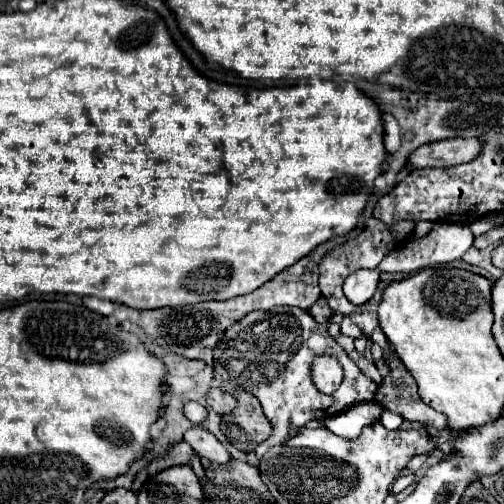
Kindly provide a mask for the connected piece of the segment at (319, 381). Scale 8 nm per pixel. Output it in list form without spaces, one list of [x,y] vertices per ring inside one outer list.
[[[318,357],[312,373],[316,387],[322,393],[334,393],[342,381],[342,369],[334,357]]]

